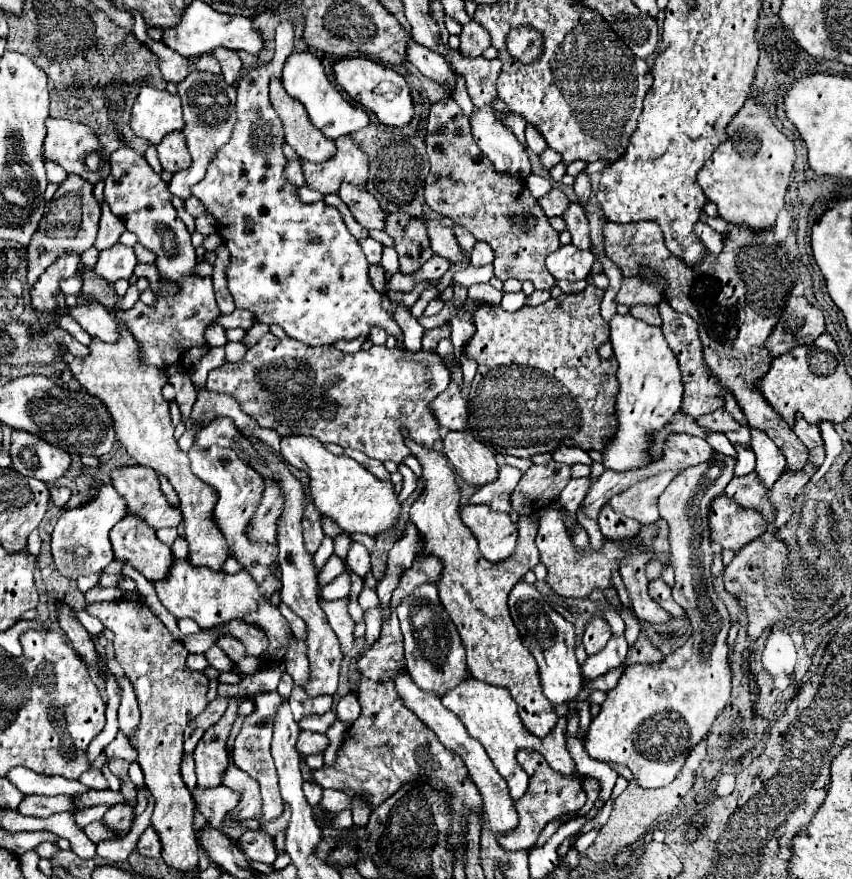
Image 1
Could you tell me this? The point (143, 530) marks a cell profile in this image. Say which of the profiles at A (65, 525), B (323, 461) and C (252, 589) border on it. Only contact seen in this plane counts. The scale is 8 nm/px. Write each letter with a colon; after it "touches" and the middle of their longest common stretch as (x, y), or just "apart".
A: touches (110, 539)
B: apart
C: touches (168, 575)

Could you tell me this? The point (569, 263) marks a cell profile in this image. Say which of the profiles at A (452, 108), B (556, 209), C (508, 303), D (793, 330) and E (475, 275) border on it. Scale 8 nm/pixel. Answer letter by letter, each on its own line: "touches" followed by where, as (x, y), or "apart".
A: touches (546, 265)
B: apart
C: apart
D: apart
E: apart

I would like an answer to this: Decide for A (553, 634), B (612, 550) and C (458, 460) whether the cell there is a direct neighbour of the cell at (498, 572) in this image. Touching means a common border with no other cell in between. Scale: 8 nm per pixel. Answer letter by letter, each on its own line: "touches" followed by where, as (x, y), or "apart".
A: touches (525, 646)
B: touches (536, 545)
C: touches (447, 460)

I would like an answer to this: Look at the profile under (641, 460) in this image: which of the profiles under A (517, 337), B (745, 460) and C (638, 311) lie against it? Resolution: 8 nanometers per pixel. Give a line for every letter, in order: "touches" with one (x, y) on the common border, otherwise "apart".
A: touches (613, 404)
B: apart
C: touches (643, 320)

